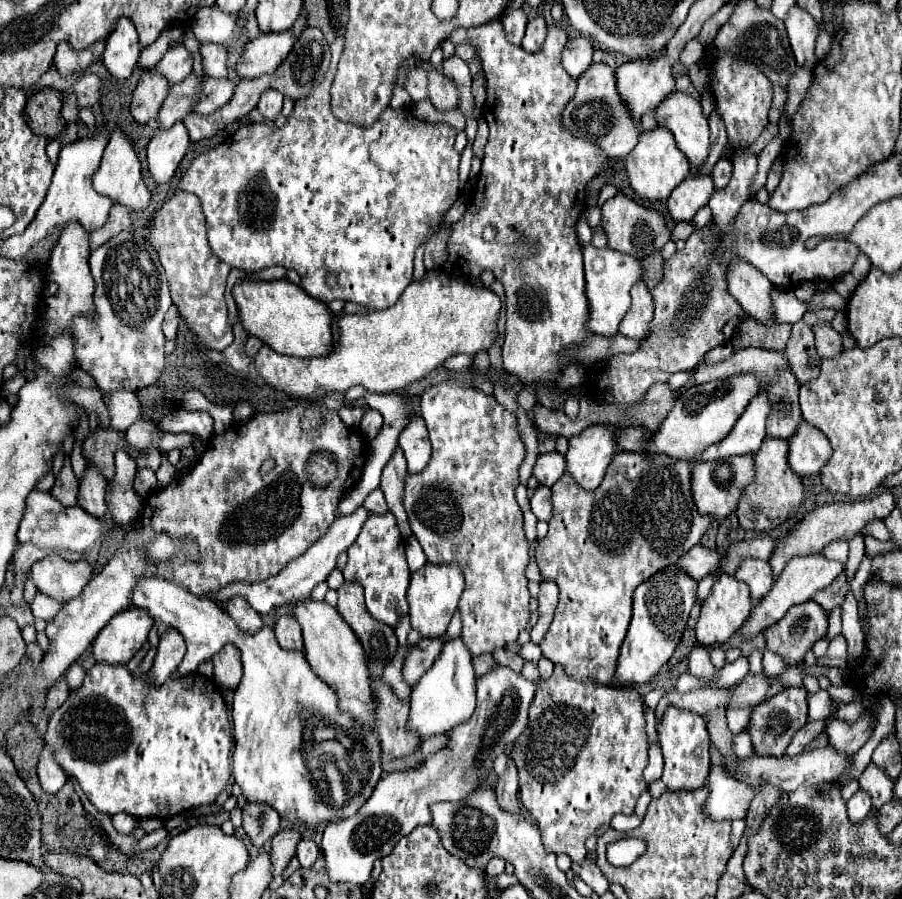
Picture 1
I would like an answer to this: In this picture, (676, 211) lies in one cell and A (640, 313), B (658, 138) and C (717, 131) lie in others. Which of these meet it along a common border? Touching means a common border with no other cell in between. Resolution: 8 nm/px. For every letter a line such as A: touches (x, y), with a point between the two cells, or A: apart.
A: apart
B: touches (676, 186)
C: touches (699, 174)

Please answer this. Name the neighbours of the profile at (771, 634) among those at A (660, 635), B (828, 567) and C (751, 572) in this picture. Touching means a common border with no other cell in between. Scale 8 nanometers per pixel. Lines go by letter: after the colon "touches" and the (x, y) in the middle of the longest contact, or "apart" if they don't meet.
A: apart
B: touches (786, 612)
C: apart

